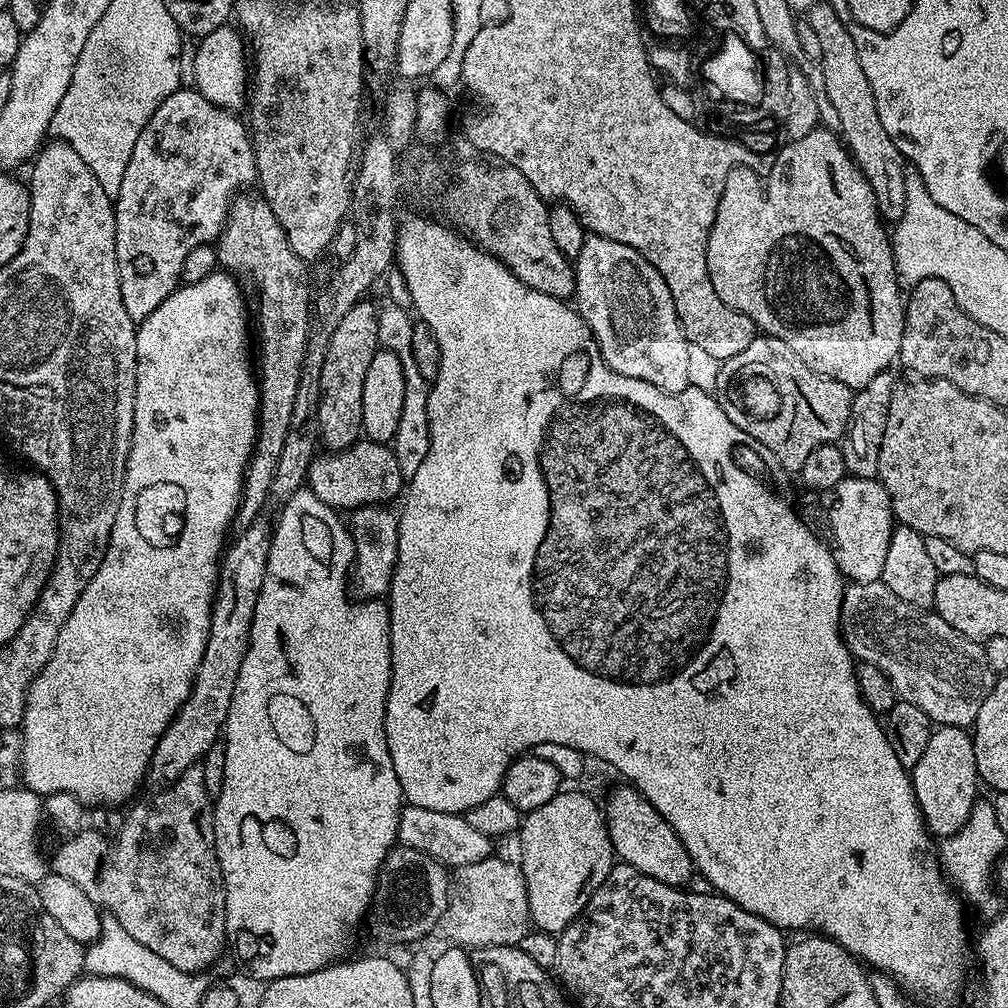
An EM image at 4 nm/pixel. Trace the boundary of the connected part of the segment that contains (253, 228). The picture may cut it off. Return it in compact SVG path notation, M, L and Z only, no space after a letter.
M248 190L232 197L224 229L220 232L220 239L215 245L216 258L221 269L240 278L253 276L257 286L260 287L260 360L258 356L260 425L256 428L256 444L252 448L252 457L248 460L248 469L244 471L244 490L240 507L236 510L234 524L240 530L256 523L263 513L260 511L264 508L264 502L269 501L274 482L274 470L278 470L287 431L290 430L290 416L293 413L295 398L302 392L300 371L304 368L304 360L306 364L308 333L314 317L312 309L314 288L312 290L312 280L308 277L309 265L302 258L298 258L294 250L290 250L290 242L286 242L286 232L282 230L282 226L278 226L278 218L274 218L274 210L270 210L263 195L253 192Z

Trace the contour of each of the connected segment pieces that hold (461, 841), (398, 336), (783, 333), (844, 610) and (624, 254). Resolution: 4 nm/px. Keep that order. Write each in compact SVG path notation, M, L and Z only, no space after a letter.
M408 804L400 809L400 821L396 827L396 839L403 847L418 850L424 857L455 870L482 862L493 855L493 837L470 826L467 815L442 814L440 810L422 810L422 806Z
M380 304L376 317L378 318L379 347L390 350L398 356L402 364L402 374L406 378L406 399L402 401L402 415L398 421L398 434L394 434L390 445L392 453L398 458L398 466L406 478L412 477L414 470L422 466L426 458L426 450L430 450L430 418L428 417L428 389L430 381L418 374L418 362L414 362L414 354L410 346L414 316L407 307L400 304Z
M821 126L806 134L806 138L798 138L785 145L784 149L776 152L774 166L763 179L761 173L755 172L752 168L739 167L730 170L726 178L726 190L722 190L722 198L718 202L718 214L714 218L706 250L710 282L714 282L718 298L722 298L726 306L738 310L738 314L746 314L746 318L750 318L750 322L754 322L763 335L786 342L786 346L790 346L790 350L794 350L794 354L798 354L798 358L802 358L802 362L806 362L810 370L826 378L834 378L855 390L866 386L870 378L889 371L893 367L892 363L894 365L897 363L902 346L906 300L902 292L900 296L902 281L896 275L896 260L892 256L890 232L889 229L884 229L886 224L880 215L880 205L876 202L876 195L870 182L866 182L843 139L833 129Z
M880 580L865 584L849 583L845 587L840 607L840 635L859 663L878 666L878 670L890 678L897 697L926 710L936 726L971 729L986 694L990 694L998 679L987 661L981 641L958 634L958 630L954 630L954 626L950 626L950 622L946 622L935 610L915 608L910 606L910 602L902 602L902 598L898 598L898 594L891 592Z
M589 235L574 258L574 307L596 339L598 350L618 374L650 382L664 392L689 388L688 339L678 322L670 286L636 248L605 236Z

